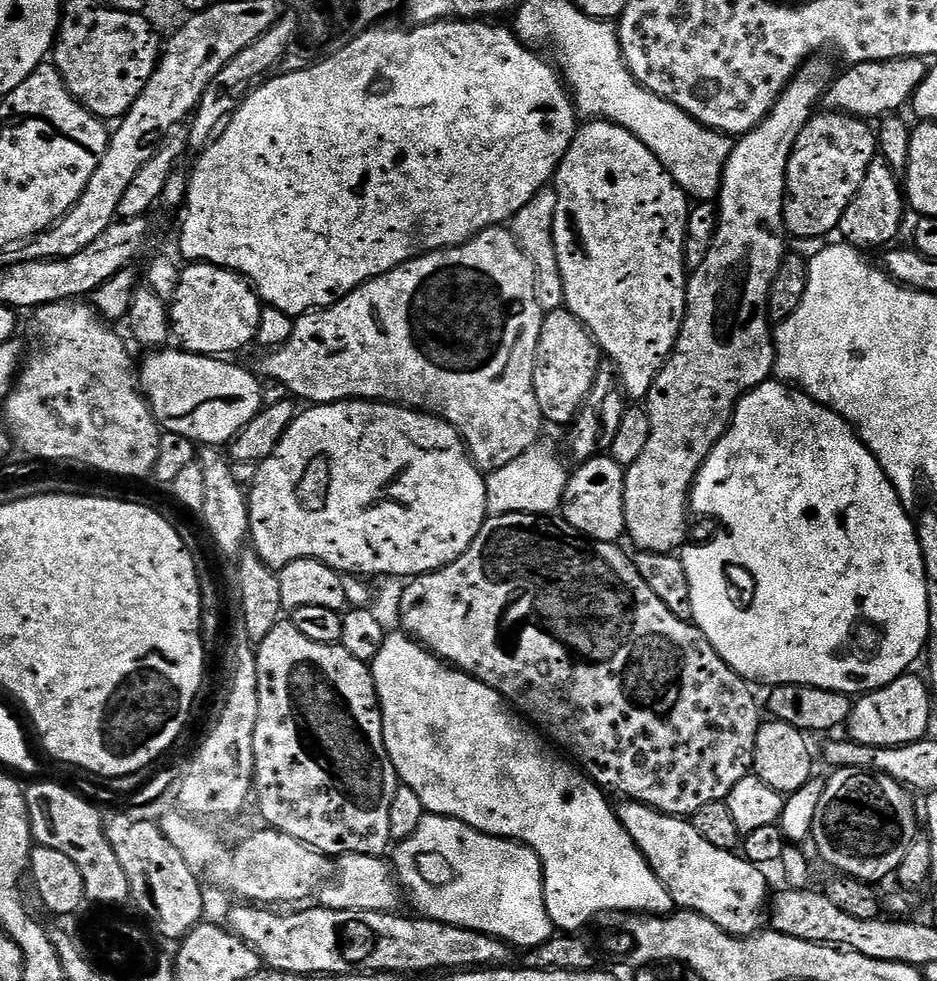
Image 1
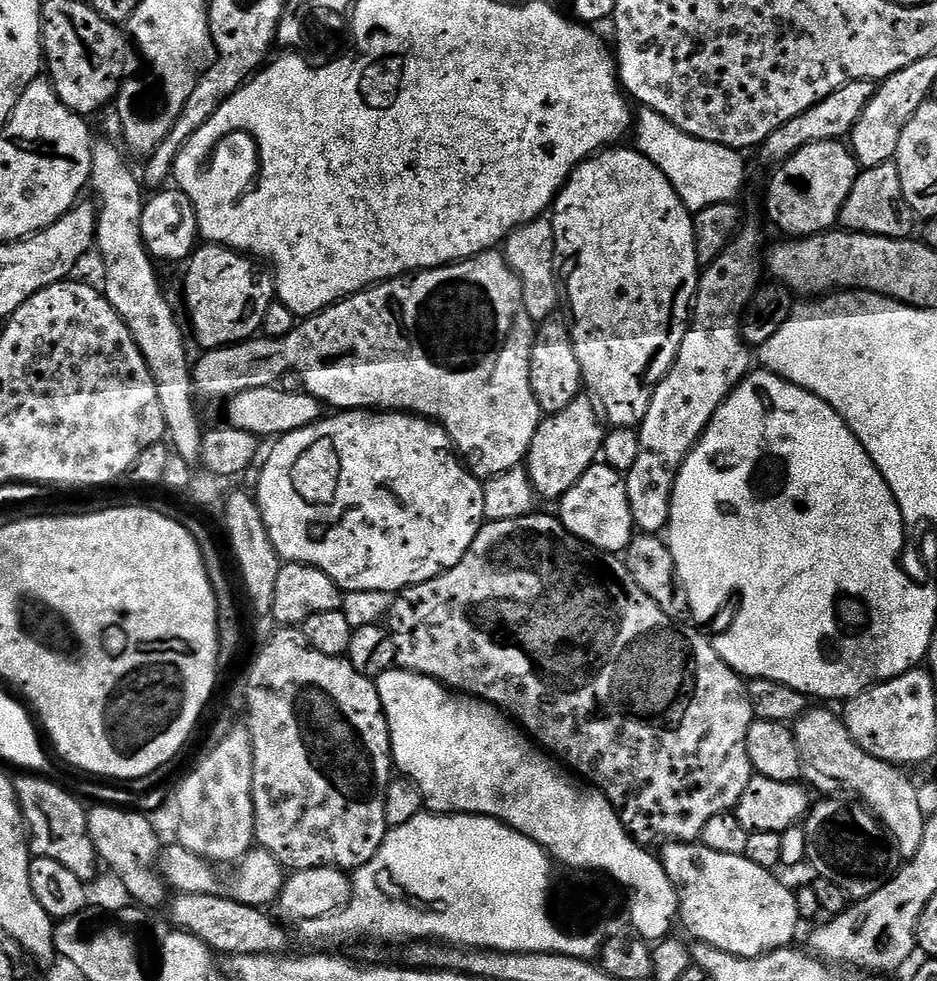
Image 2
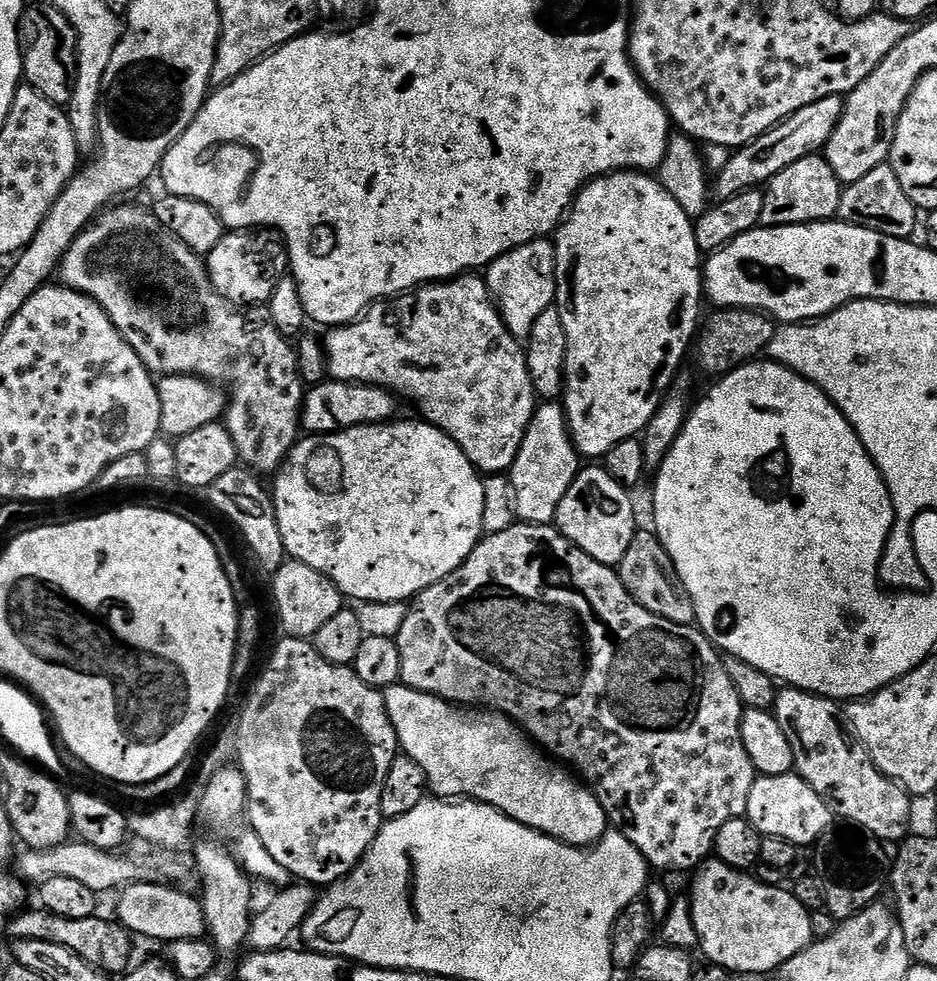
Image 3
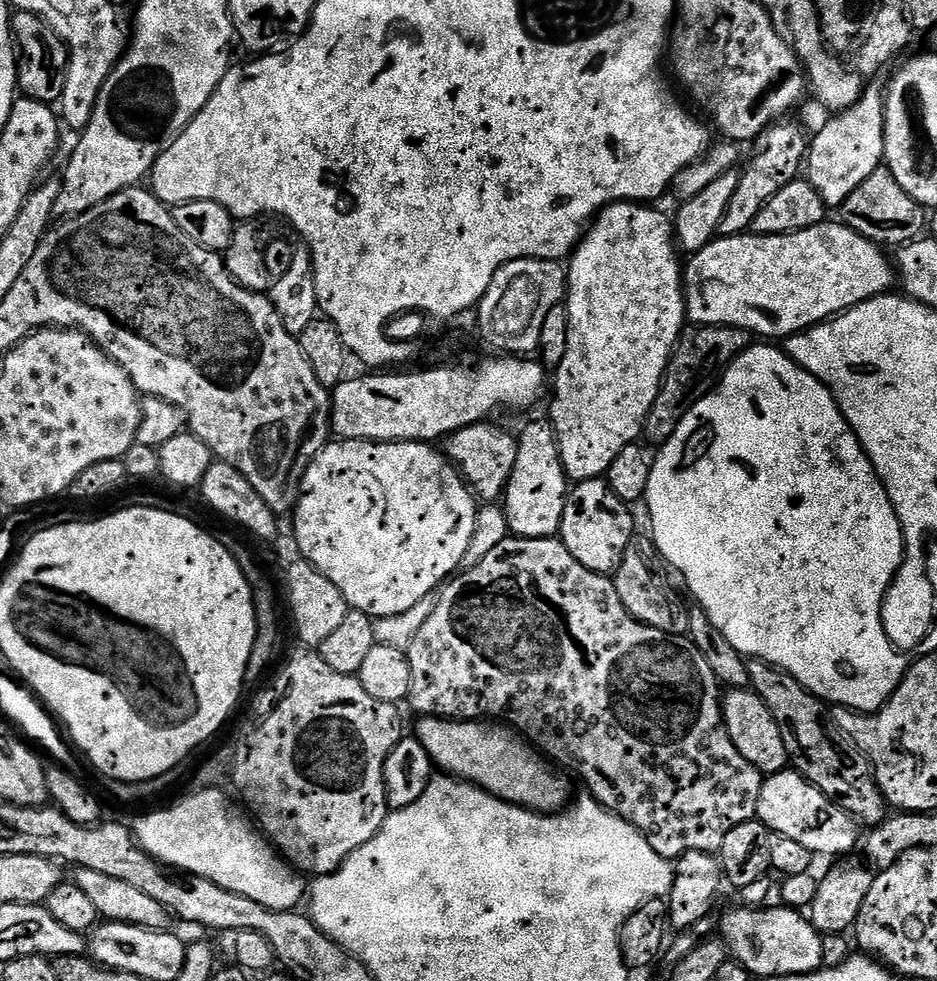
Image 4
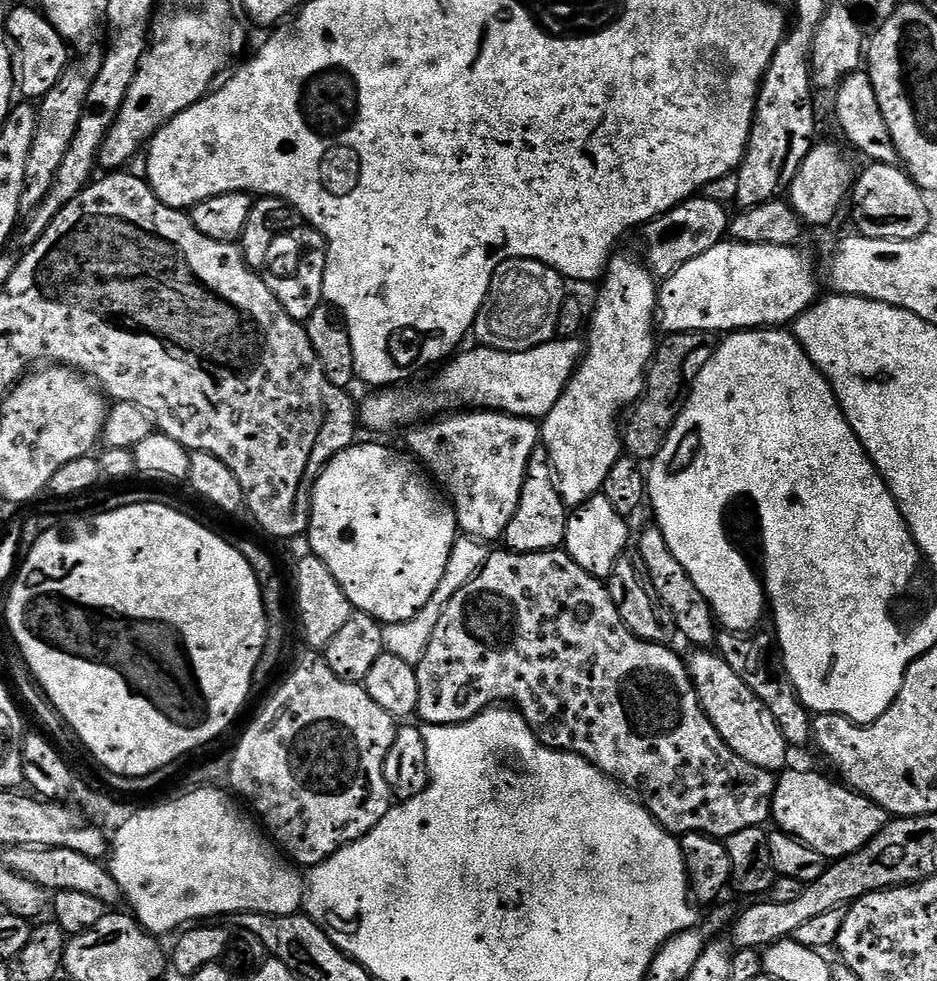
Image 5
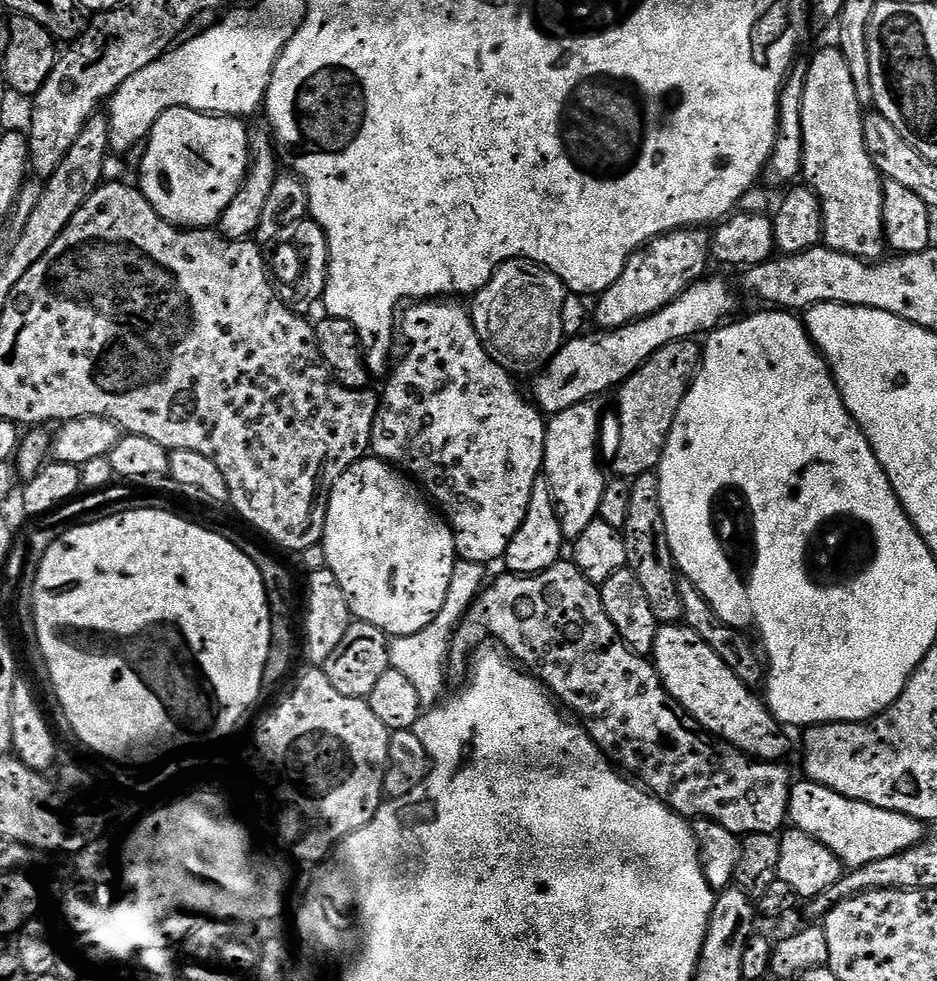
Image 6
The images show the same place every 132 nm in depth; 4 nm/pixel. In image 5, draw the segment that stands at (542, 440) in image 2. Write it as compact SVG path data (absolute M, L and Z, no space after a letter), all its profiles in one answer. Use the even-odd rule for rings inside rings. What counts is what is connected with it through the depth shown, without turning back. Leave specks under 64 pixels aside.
M537 446L528 463L518 510L504 532L503 543L508 543L505 545L514 552L551 552L559 549L564 543L568 513L569 509L560 497L560 490L554 479L554 469L552 461L548 458L548 449Z

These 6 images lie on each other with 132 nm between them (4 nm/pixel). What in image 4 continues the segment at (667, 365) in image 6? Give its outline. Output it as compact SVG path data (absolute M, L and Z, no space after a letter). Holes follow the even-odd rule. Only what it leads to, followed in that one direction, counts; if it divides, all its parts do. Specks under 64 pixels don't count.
M688 326L680 334L680 340L672 351L672 359L664 371L664 380L660 384L658 398L644 423L643 435L648 436L647 443L653 446L665 444L678 430L682 418L703 396L710 391L708 379L716 368L716 360L727 366L736 357L741 356L750 347L749 333L743 328L725 328L723 326ZM708 384L708 385L707 385Z

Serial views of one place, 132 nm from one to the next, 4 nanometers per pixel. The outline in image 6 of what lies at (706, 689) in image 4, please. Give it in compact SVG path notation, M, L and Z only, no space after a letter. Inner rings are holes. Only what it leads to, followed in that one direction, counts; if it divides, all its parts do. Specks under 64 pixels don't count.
M558 562L533 576L503 574L493 584L491 581L476 597L471 610L464 615L463 622L452 635L447 675L463 681L469 675L470 657L474 650L487 641L484 640L487 636L493 636L497 640L493 641L507 655L521 668L531 672L579 721L613 765L635 777L673 812L685 818L713 820L741 838L750 834L779 833L788 820L788 803L794 783L787 763L765 762L745 756L730 744L719 744L717 737L704 731L666 690L651 659L633 652L620 639L618 630L614 630L614 622L610 622L606 615L606 606L602 606L599 587L591 584L575 563L564 563Z

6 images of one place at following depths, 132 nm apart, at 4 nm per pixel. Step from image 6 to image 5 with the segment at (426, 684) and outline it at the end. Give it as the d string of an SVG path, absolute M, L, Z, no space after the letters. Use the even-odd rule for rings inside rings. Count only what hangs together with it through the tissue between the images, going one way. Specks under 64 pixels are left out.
M463 534L457 535L450 550L450 562L446 562L446 574L442 574L442 582L438 582L438 590L434 590L430 602L426 602L426 606L422 606L422 610L418 610L418 614L414 614L414 618L406 622L383 625L385 652L394 654L394 658L402 658L402 662L410 662L413 666L419 664L426 654L426 646L430 646L430 634L434 634L438 618L442 618L442 610L446 610L450 598L454 598L458 590L462 590L480 573L489 555L490 548L485 541L473 540L471 536Z

